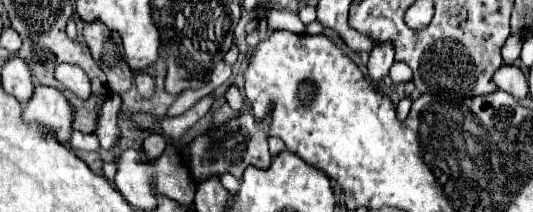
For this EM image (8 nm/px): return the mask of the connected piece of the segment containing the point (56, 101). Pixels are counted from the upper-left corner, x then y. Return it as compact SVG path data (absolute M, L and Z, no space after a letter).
M49 86L35 88L33 98L23 108L23 120L41 128L51 128L57 138L65 142L69 142L73 132L73 108L57 88Z

